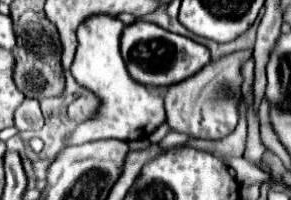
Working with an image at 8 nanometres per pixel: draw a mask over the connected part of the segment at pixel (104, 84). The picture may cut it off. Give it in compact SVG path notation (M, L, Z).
M89 16L89 20L85 20L81 28L77 28L79 46L71 64L71 74L79 84L89 88L101 100L101 106L95 118L83 122L67 138L69 146L103 138L117 138L125 142L141 140L165 122L163 96L149 86L137 84L125 68L125 62L119 52L119 38L123 28L125 24L117 16Z

